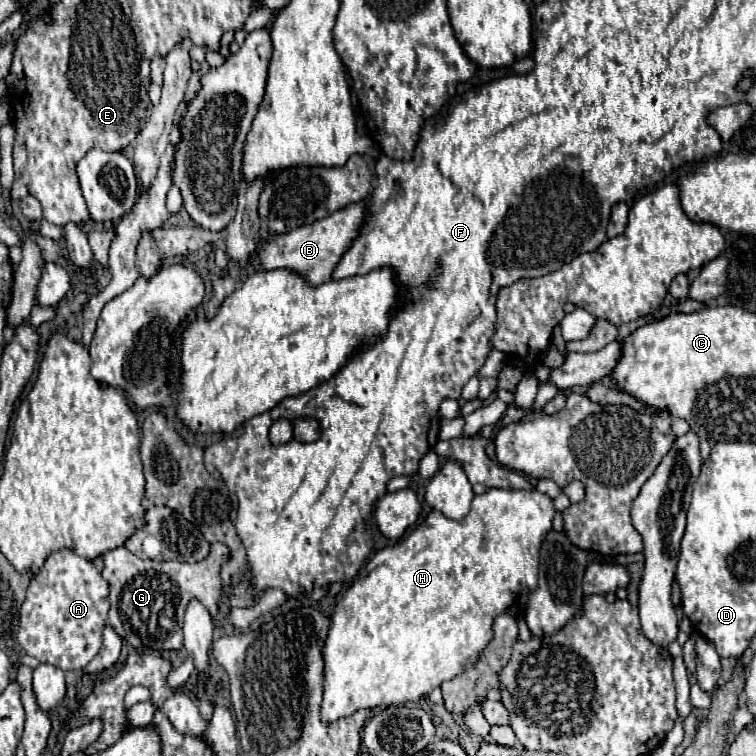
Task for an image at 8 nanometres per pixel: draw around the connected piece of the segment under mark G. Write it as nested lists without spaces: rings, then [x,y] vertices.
[[[212,543],[210,555],[198,563],[182,561],[152,561],[138,559],[126,547],[104,553],[102,577],[110,585],[110,611],[108,625],[134,649],[154,649],[154,651],[178,651],[182,643],[182,623],[184,611],[192,599],[202,601],[210,611],[214,627],[220,629],[220,601],[224,597],[224,583],[220,569],[230,557],[230,549],[224,543]]]

